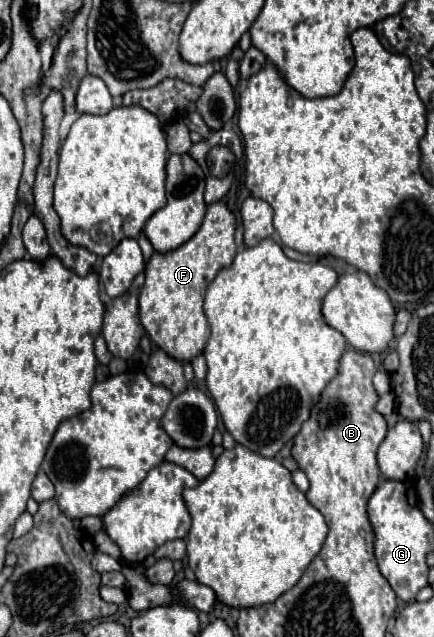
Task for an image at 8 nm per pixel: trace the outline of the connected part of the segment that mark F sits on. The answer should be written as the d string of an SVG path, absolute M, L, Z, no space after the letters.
M212 203L208 205L202 227L190 241L170 253L154 253L146 265L146 283L140 293L140 323L158 349L182 363L200 355L208 343L210 327L202 311L202 301L208 283L236 255L234 231L234 215L228 207L224 203Z

